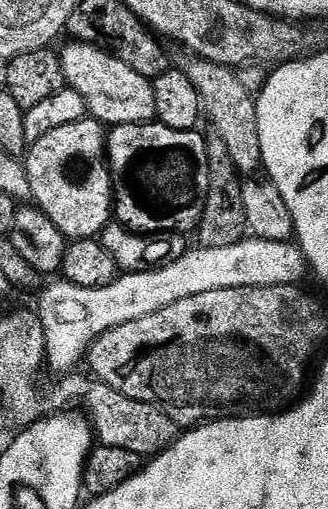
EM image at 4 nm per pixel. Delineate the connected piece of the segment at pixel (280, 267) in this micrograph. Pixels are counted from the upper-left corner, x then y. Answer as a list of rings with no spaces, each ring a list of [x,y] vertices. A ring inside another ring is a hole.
[[[247,237],[236,245],[224,247],[195,246],[188,249],[180,261],[168,265],[164,269],[156,269],[148,273],[122,273],[112,281],[112,285],[104,285],[100,289],[84,289],[80,285],[72,285],[65,281],[54,281],[51,287],[45,288],[37,296],[36,303],[46,303],[50,299],[50,313],[54,323],[70,325],[70,335],[76,333],[88,346],[93,347],[104,333],[116,329],[120,325],[128,325],[128,321],[140,321],[140,317],[148,317],[168,305],[176,305],[184,297],[196,297],[200,293],[212,293],[216,289],[240,289],[241,287],[288,287],[301,284],[304,260],[302,252],[293,242],[280,243]]]

